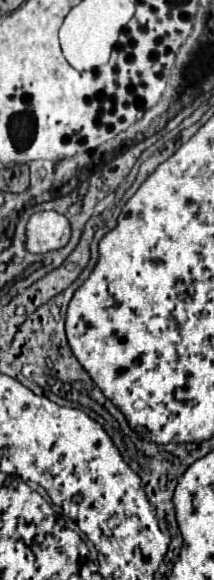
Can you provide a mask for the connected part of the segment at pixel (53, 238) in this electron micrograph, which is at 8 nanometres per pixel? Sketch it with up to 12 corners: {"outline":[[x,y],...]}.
{"outline":[[38,211],[26,225],[26,249],[48,253],[70,239],[68,219]]}

